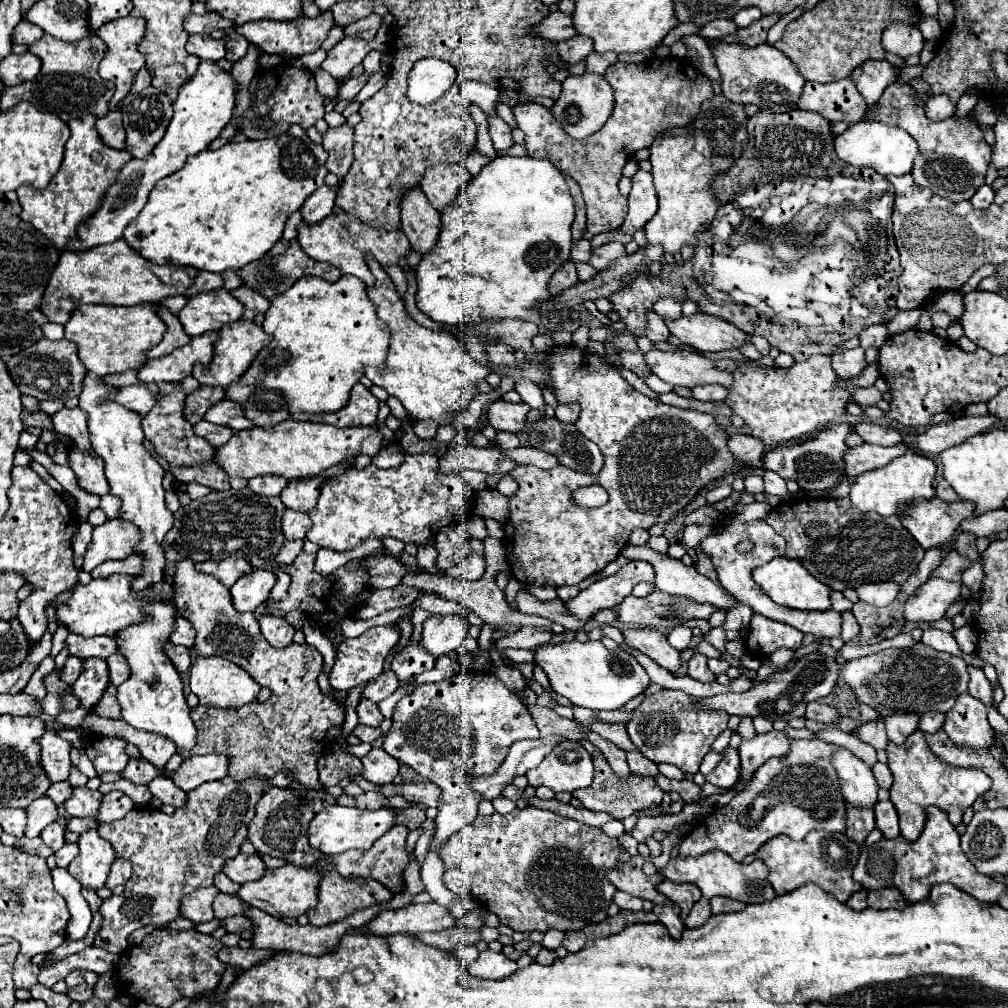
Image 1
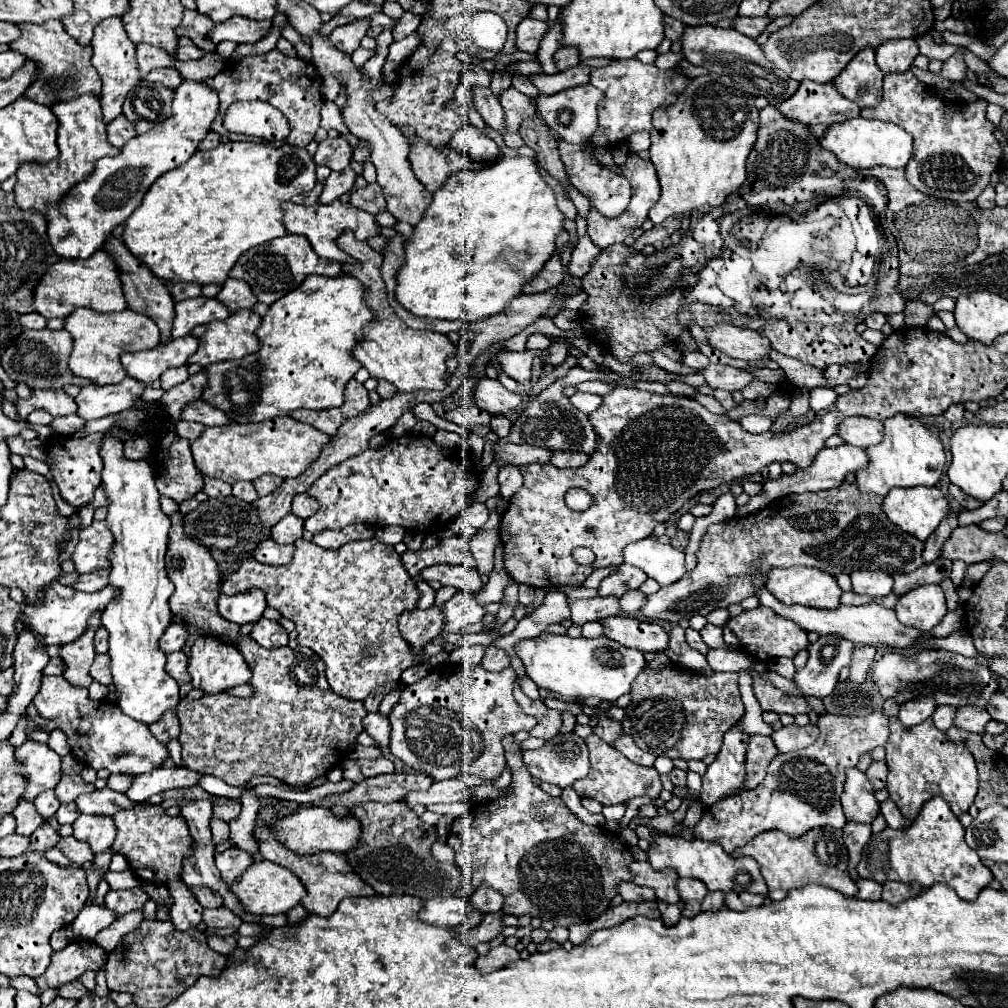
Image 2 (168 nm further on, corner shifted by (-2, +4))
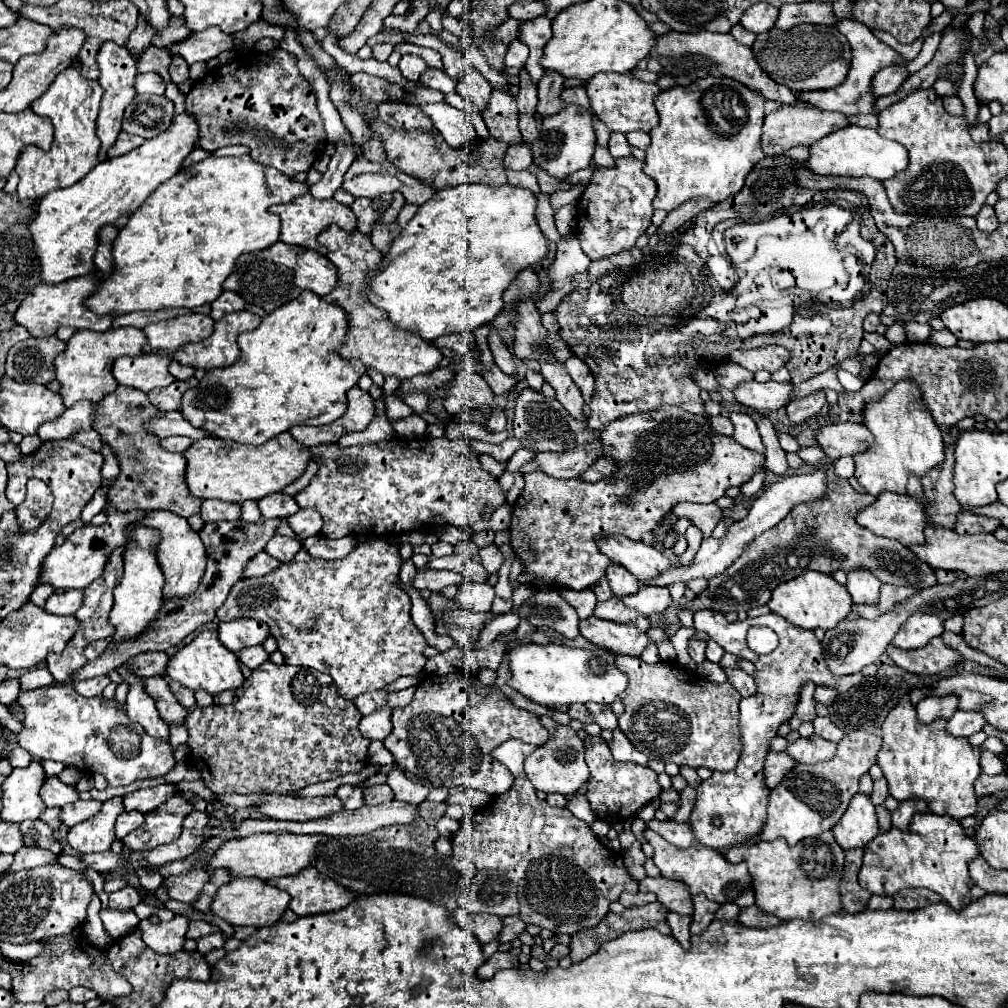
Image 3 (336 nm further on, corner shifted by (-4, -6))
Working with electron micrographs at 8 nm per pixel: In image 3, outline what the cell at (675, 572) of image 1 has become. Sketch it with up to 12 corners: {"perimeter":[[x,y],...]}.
{"perimeter":[[612,535],[604,555],[642,583],[672,567],[670,557],[642,541]]}

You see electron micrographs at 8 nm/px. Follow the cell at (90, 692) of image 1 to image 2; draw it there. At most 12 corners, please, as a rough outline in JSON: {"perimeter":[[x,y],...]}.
{"perimeter":[[100,613],[88,621],[86,633],[60,647],[62,677],[70,685],[88,687],[88,671],[96,657],[92,639]]}

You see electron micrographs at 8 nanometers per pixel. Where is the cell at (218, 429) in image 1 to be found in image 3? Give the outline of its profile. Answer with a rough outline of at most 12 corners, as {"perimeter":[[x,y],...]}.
{"perimeter":[[168,437],[164,449],[184,453],[192,445],[188,437]]}

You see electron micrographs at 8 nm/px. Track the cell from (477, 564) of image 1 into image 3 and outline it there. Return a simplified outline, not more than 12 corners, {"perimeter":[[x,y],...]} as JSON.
{"perimeter":[[496,545],[482,547],[480,563],[498,573],[504,557]]}

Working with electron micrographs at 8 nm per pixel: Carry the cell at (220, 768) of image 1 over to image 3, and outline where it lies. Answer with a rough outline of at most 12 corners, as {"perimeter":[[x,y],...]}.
{"perimeter":[[170,783],[138,789],[124,797],[128,811],[148,813],[168,801]]}

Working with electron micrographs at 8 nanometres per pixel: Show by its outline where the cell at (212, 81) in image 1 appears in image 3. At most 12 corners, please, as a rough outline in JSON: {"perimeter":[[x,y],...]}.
{"perimeter":[[184,111],[158,137],[50,191],[30,223],[40,277],[94,267],[130,217],[198,143]]}

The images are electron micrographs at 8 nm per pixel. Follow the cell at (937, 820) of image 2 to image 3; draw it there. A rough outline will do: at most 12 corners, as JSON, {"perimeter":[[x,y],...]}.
{"perimeter":[[916,813],[866,847],[860,885],[924,887],[970,905],[978,845],[950,815]]}

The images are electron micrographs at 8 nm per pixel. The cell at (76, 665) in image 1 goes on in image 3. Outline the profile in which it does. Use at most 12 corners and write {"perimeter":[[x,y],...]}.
{"perimeter":[[32,669],[20,677],[24,691],[52,685],[48,669]]}

